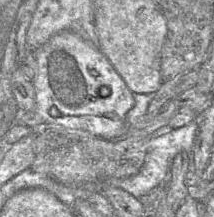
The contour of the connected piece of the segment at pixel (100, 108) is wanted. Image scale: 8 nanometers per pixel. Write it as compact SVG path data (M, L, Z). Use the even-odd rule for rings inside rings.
M62 31L53 35L34 51L37 63L33 80L36 104L33 110L19 111L17 122L33 129L61 127L68 130L81 130L102 139L117 139L124 135L128 126L127 112L134 106L133 93L99 47L74 32Z

